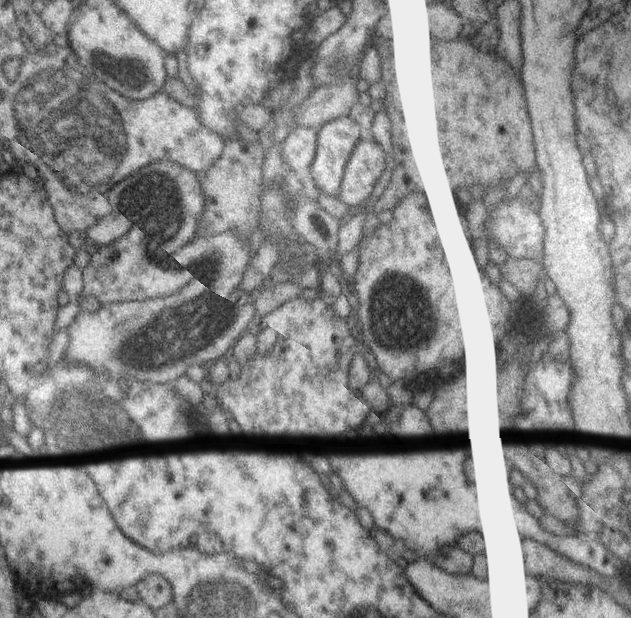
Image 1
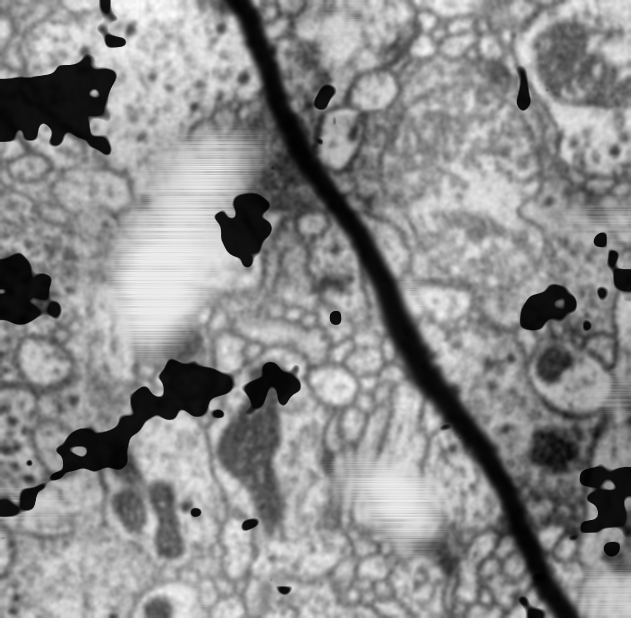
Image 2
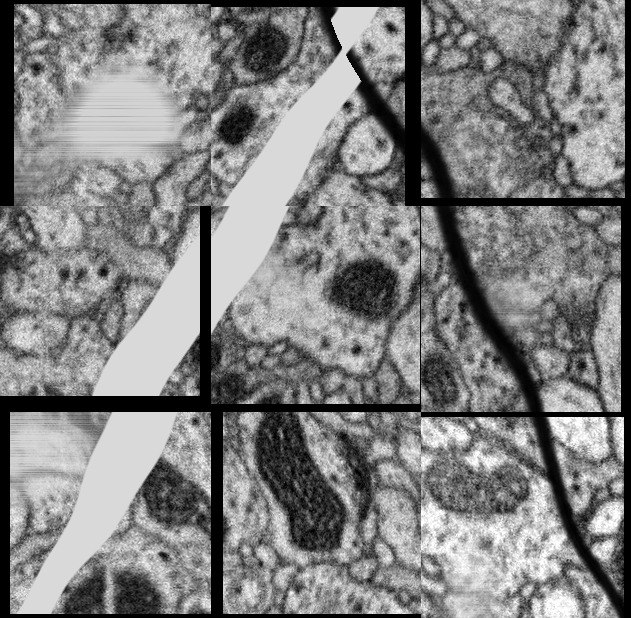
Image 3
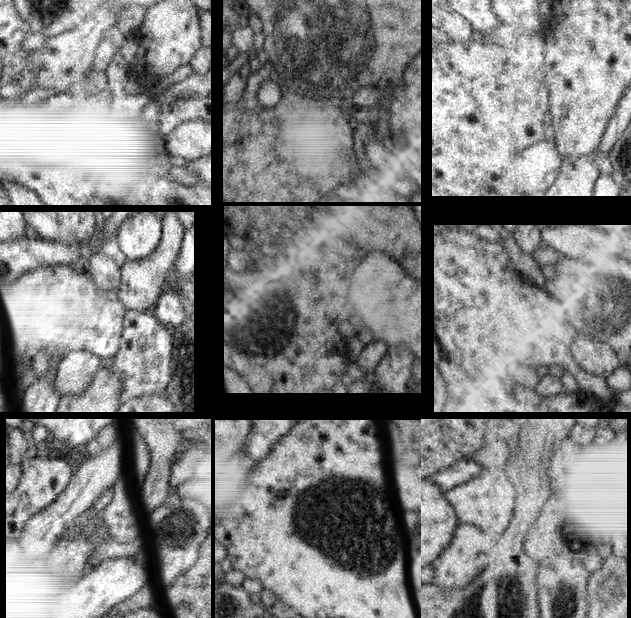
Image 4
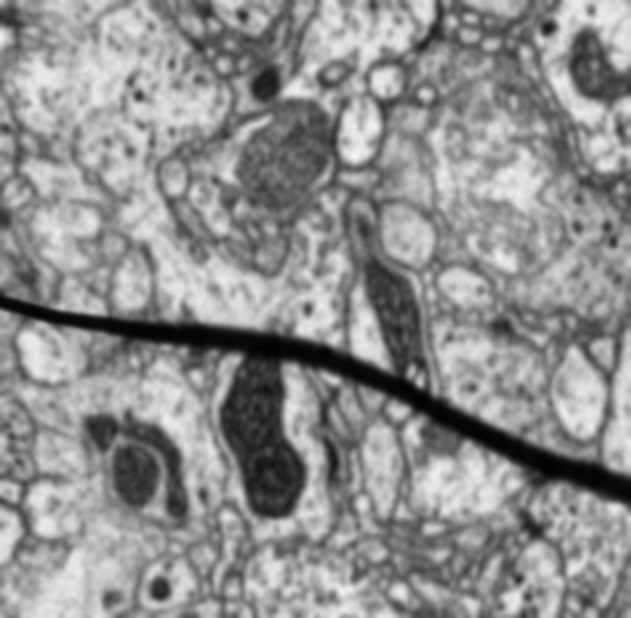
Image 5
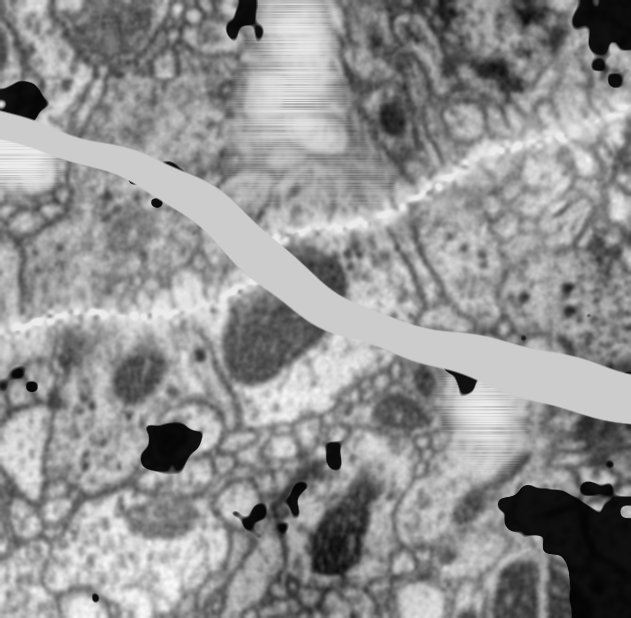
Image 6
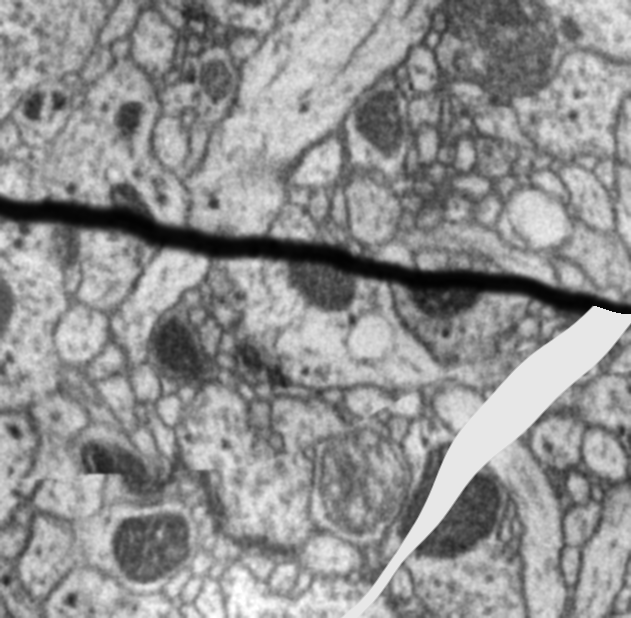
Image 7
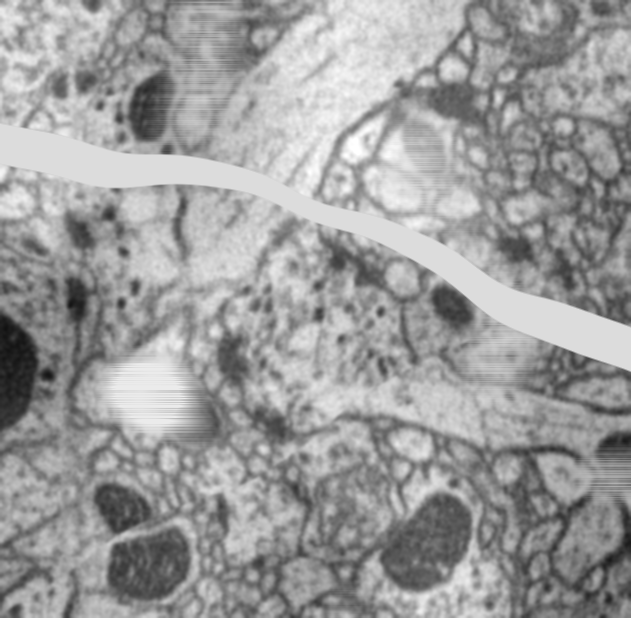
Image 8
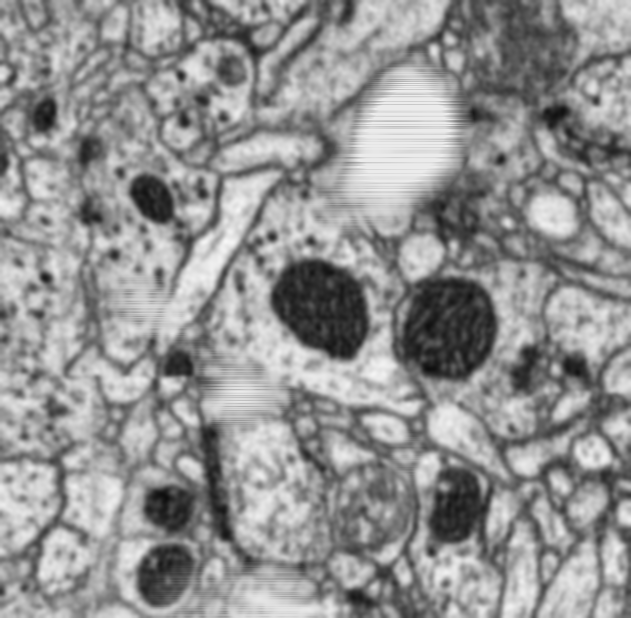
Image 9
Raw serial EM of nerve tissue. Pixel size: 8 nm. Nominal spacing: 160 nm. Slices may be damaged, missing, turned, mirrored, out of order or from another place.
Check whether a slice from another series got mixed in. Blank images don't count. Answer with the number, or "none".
1

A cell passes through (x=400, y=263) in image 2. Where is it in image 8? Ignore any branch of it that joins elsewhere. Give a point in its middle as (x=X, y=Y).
(x=398, y=193)

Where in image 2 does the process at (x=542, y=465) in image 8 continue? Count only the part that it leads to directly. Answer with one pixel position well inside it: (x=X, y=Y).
(x=572, y=377)

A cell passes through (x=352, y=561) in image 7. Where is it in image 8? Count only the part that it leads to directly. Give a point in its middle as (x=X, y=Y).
(x=304, y=579)

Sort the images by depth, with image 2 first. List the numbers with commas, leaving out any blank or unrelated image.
2, 5, 3, 6, 4, 9, 7, 8

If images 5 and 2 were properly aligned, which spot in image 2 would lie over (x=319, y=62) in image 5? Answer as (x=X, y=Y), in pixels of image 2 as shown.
(x=292, y=79)

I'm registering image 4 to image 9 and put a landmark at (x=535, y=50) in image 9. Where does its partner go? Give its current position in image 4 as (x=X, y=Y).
(x=335, y=56)

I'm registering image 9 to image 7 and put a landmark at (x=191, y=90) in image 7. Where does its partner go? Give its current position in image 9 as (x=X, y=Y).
(x=205, y=81)

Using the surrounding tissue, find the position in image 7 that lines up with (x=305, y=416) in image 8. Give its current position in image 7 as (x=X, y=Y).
(x=301, y=367)

